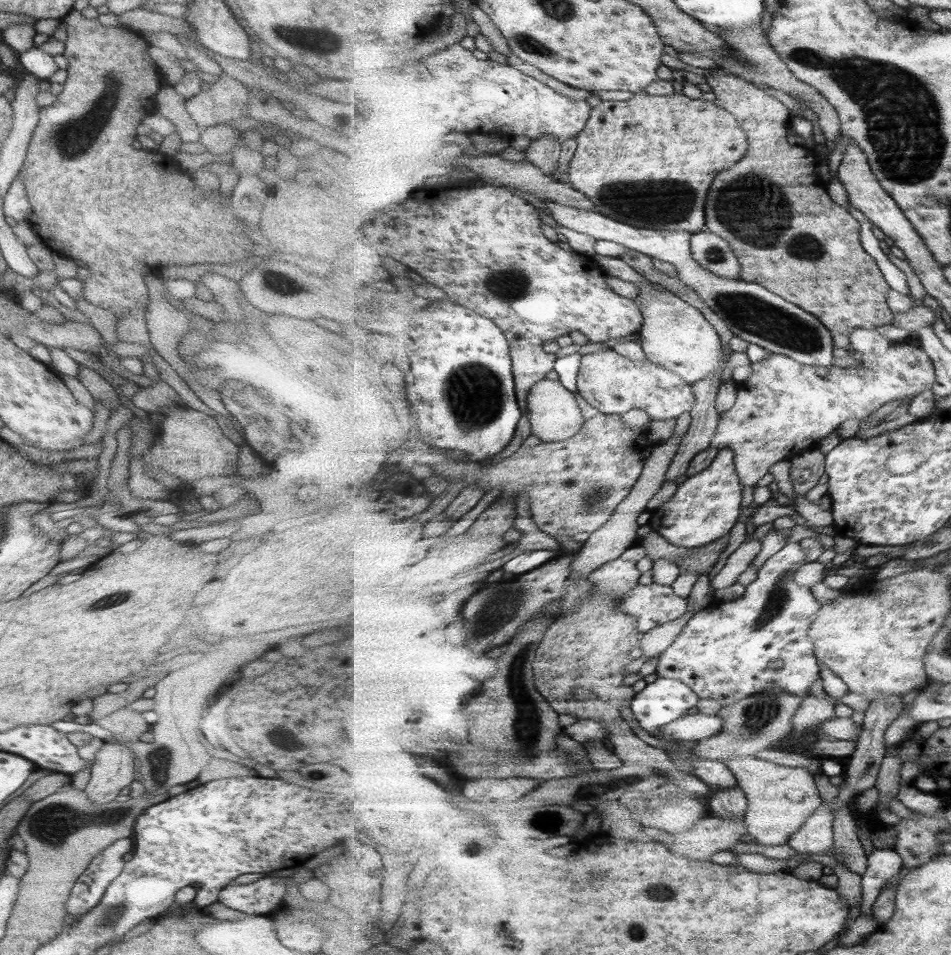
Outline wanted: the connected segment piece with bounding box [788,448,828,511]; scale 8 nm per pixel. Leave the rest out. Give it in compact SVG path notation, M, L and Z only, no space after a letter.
M819 448L804 451L801 455L792 458L791 461L795 494L790 496L788 507L797 511L797 496L805 495L820 484L822 476L826 476L828 461L827 454L820 452Z

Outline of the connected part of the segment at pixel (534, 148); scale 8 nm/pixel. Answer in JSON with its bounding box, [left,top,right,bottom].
[525,134,563,180]

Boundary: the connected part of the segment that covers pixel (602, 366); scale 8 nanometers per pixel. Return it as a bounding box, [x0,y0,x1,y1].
[579,347,697,420]

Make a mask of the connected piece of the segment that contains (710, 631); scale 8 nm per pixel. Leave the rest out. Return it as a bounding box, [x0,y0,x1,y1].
[657,543,823,707]

